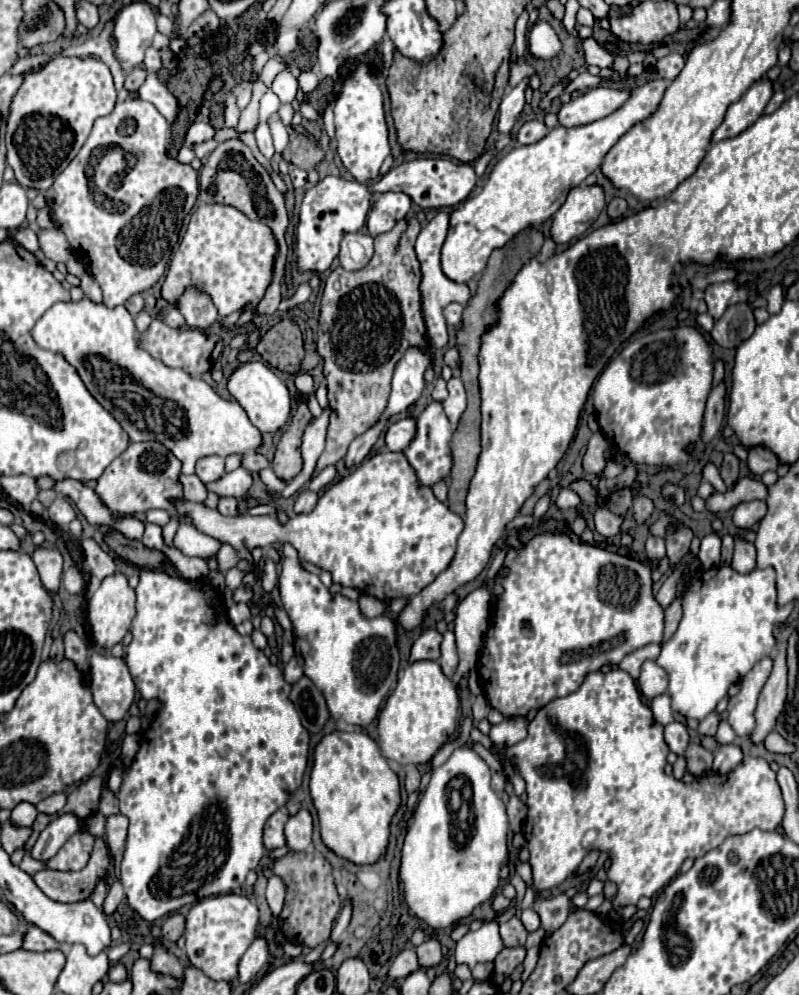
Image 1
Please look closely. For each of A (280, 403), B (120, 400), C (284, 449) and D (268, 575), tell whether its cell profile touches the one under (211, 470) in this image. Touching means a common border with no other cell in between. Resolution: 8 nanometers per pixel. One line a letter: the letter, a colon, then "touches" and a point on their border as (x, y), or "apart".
A: apart
B: touches (207, 456)
C: apart
D: apart

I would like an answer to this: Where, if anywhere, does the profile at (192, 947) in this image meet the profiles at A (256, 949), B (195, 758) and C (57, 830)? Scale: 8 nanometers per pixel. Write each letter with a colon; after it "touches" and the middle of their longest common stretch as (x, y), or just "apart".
A: touches (242, 956)
B: touches (210, 896)
C: apart

